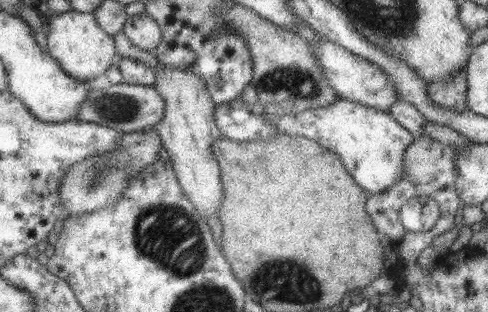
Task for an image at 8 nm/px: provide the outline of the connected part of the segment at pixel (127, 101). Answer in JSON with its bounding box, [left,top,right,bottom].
[75,84,164,133]

